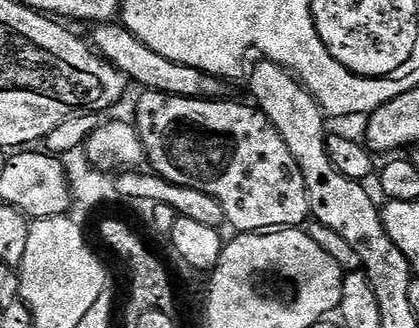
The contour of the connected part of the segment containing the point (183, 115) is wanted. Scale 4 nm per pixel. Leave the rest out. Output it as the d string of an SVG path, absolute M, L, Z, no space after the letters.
M148 91L140 95L135 128L145 148L148 168L153 168L163 180L213 197L230 227L237 229L233 231L238 234L264 233L306 224L310 211L303 171L299 171L291 151L287 151L283 135L275 131L271 119L267 119L260 109L230 99L187 99Z

